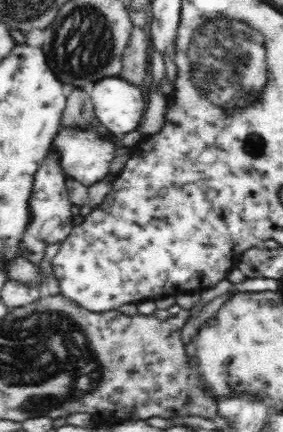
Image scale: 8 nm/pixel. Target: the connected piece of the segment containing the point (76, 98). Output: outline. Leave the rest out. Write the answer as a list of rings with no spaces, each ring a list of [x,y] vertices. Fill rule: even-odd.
[[[76,88],[67,98],[67,104],[61,117],[61,124],[63,126],[90,127],[90,129],[96,131],[96,134],[109,136],[102,129],[100,120],[96,117],[87,89]]]

